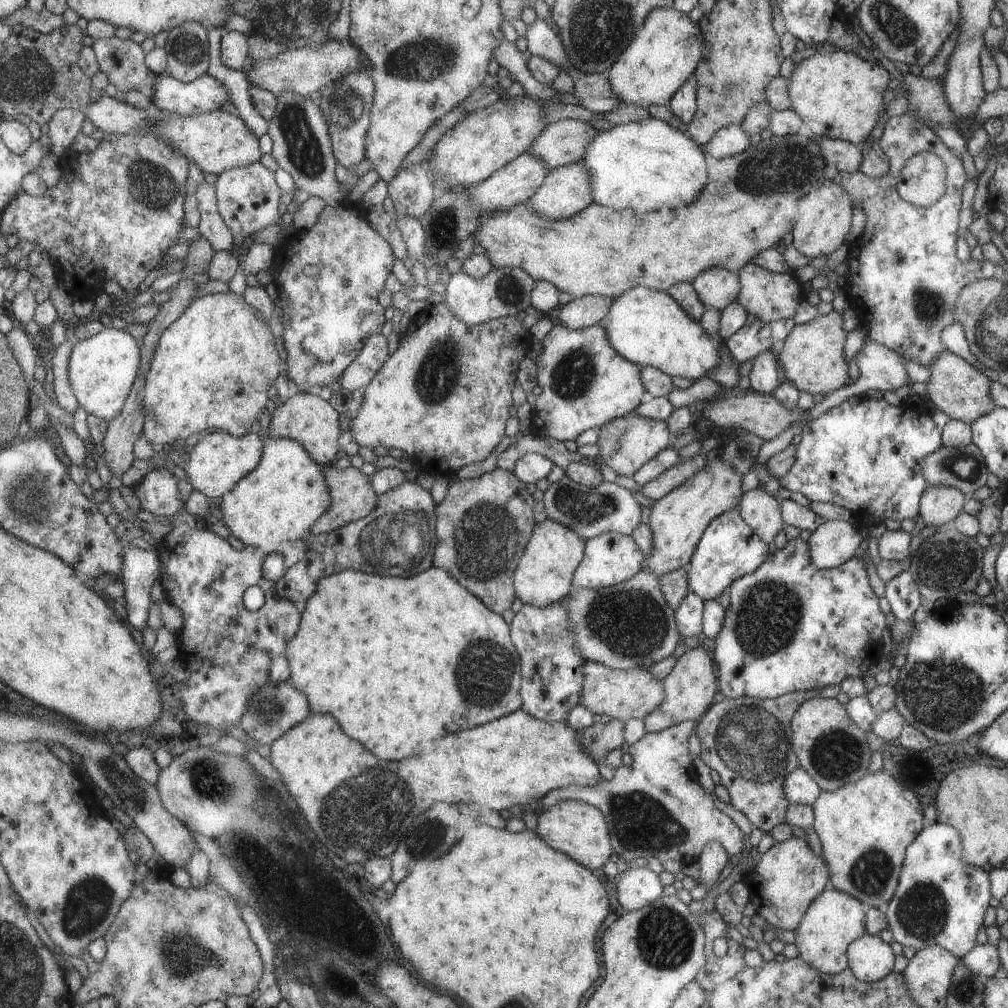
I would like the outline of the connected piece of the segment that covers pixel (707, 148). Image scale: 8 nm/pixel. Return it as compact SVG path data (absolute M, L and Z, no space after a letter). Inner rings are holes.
M728 124L721 127L702 149L705 159L713 157L720 159L740 153L749 146L749 135L741 128L740 124Z

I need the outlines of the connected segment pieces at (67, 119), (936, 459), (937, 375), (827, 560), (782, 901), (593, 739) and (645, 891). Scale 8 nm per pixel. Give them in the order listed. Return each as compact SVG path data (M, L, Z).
M61 109L48 122L49 131L47 135L50 139L50 149L58 157L62 158L67 154L69 146L75 142L77 134L83 128L83 119L88 116L75 109Z
M972 442L961 449L941 445L923 458L920 467L927 485L957 488L968 497L985 484L988 473L981 451Z
M948 350L941 351L935 362L927 368L930 370L929 380L925 384L928 400L949 419L971 424L996 407L990 392L991 381L961 357Z
M843 520L823 521L809 536L809 556L818 569L833 568L857 554L862 536Z
M791 835L786 840L775 841L760 855L754 869L743 873L741 881L748 887L748 901L755 913L764 918L770 927L795 930L812 900L829 885L828 865L822 856L807 850L803 839L795 840Z
M610 719L607 723L594 722L576 731L576 737L593 760L602 762L610 750L623 744L623 722L617 719Z
M647 867L627 869L615 878L616 898L624 911L634 911L653 902L661 894L657 874Z

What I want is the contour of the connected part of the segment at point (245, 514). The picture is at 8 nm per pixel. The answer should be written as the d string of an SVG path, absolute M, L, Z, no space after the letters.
M265 410L258 417L259 432L257 435L263 441L263 454L260 462L253 470L239 480L231 490L219 498L221 521L230 530L231 534L237 537L244 546L264 546L272 553L279 554L283 560L287 554L277 552L281 548L281 542L299 540L304 538L313 523L328 510L331 506L331 493L328 491L328 483L323 480L321 468L317 470L317 463L308 455L308 452L297 442L288 438L271 438L268 432L270 416Z

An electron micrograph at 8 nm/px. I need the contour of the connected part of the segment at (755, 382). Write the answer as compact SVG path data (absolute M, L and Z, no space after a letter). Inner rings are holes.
M771 350L761 351L753 358L753 366L749 372L750 390L771 395L780 386L777 379L777 364L770 354Z

